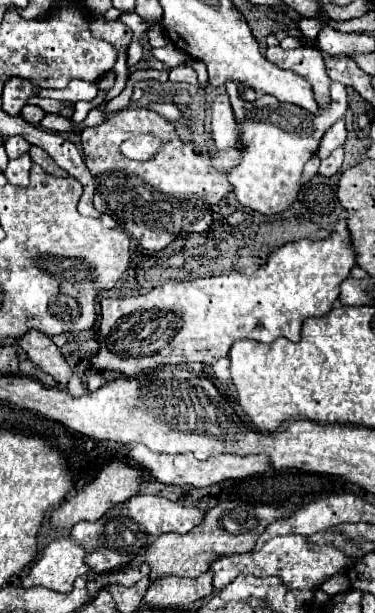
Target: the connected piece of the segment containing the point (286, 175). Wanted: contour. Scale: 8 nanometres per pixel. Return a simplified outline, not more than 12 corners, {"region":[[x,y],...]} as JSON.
{"region":[[261,94],[237,96],[243,160],[229,172],[239,204],[279,214],[295,202],[303,166],[325,130],[321,116]]}

